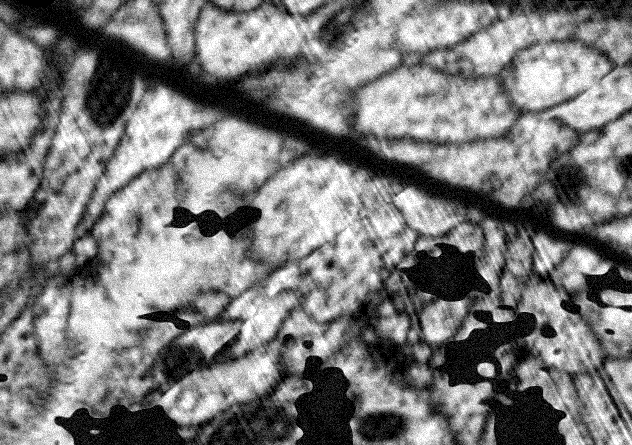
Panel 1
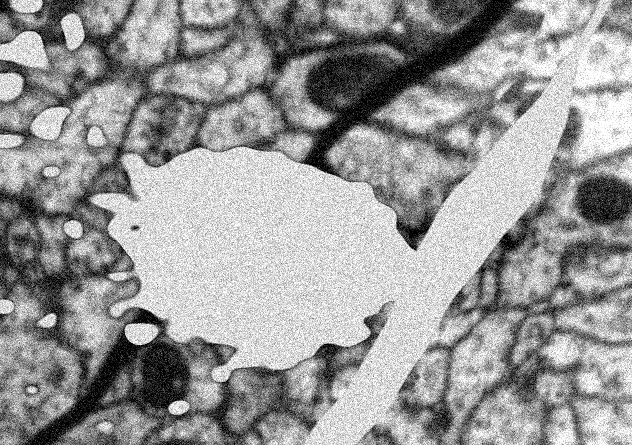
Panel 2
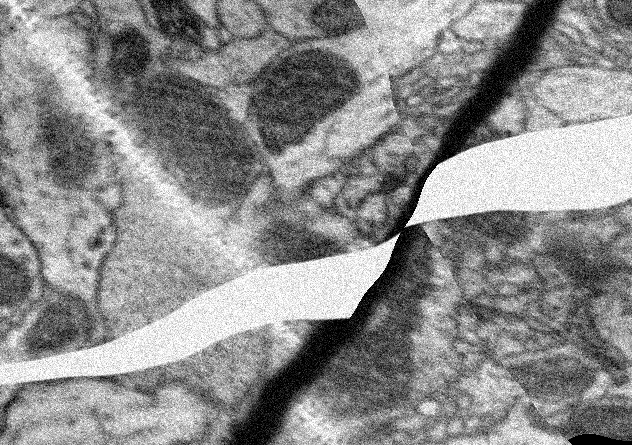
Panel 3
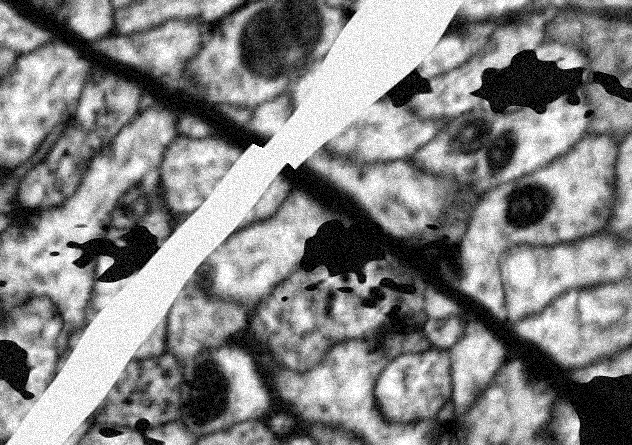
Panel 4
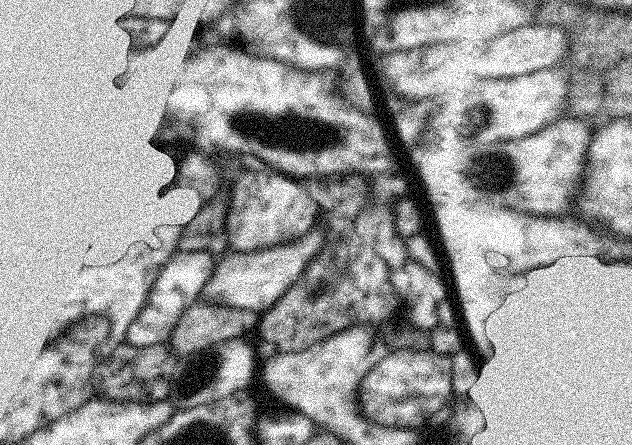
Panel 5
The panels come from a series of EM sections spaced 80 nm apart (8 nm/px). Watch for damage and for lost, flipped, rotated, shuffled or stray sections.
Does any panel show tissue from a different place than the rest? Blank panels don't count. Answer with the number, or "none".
3

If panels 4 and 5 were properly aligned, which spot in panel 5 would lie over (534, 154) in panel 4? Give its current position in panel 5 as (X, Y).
(515, 123)

